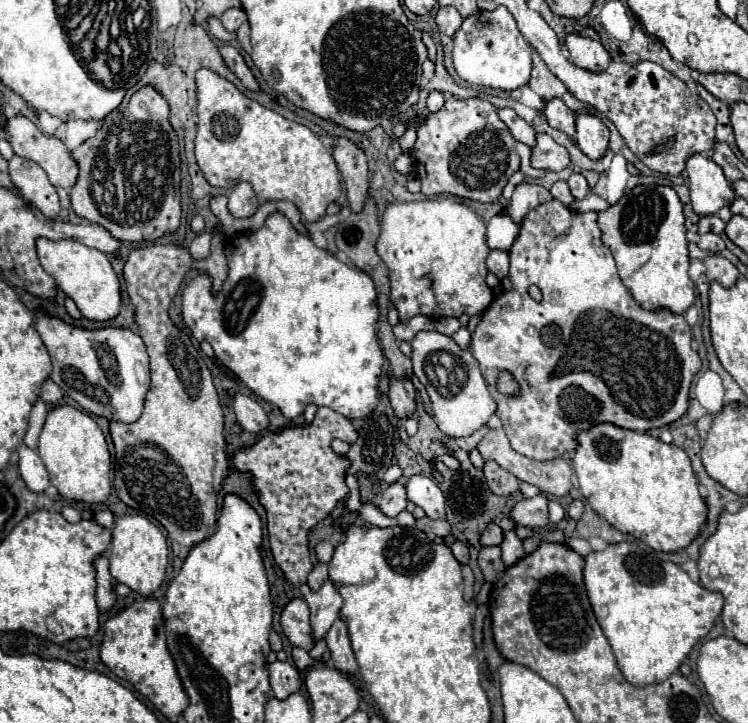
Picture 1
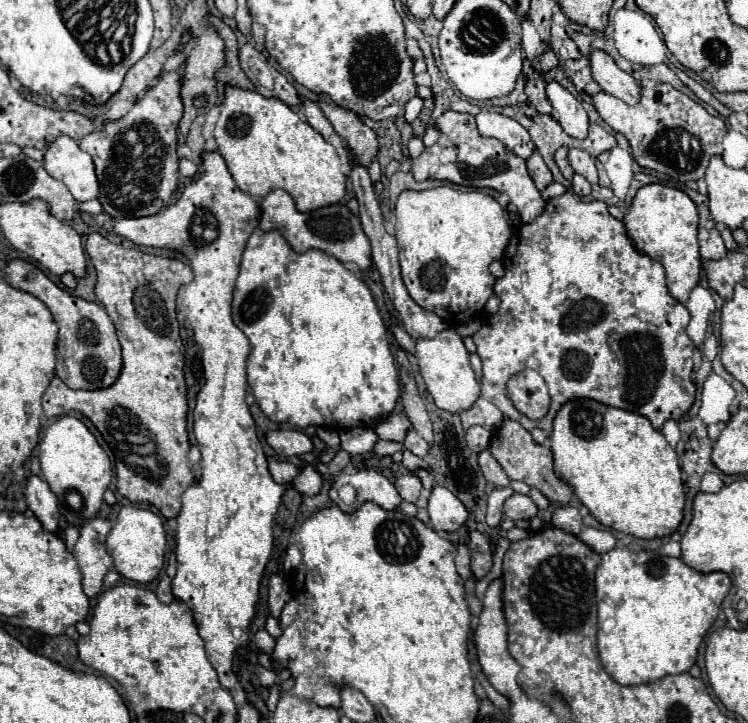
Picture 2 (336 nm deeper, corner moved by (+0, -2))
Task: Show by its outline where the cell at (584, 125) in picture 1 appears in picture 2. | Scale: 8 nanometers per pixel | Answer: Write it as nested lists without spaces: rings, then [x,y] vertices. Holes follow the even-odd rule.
[[[558,81],[546,83],[546,97],[552,103],[554,117],[558,113],[558,123],[562,129],[576,139],[584,139],[588,135],[588,115],[582,103]]]

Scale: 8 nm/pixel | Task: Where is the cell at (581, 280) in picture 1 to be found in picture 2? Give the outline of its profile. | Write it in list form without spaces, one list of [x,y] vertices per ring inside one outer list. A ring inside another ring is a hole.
[[[564,193],[560,197],[554,197],[546,203],[546,209],[544,213],[534,219],[532,223],[526,223],[522,225],[510,239],[508,243],[508,249],[506,249],[506,259],[504,259],[504,277],[502,279],[496,279],[494,283],[494,293],[498,295],[500,299],[500,309],[498,313],[494,313],[492,317],[488,317],[488,321],[480,327],[478,333],[472,335],[476,347],[478,347],[478,355],[482,359],[482,369],[484,369],[484,375],[482,375],[482,395],[494,403],[508,419],[514,419],[518,423],[522,423],[524,429],[532,431],[534,427],[540,427],[544,429],[546,433],[552,431],[552,419],[556,415],[556,411],[568,401],[568,399],[576,399],[576,397],[588,397],[588,399],[594,399],[594,401],[600,401],[604,405],[610,405],[610,407],[620,407],[620,409],[628,409],[628,411],[634,411],[634,413],[640,413],[644,417],[650,419],[650,423],[660,429],[664,425],[664,421],[668,419],[682,419],[692,401],[694,401],[694,393],[696,393],[696,387],[690,379],[692,375],[692,353],[694,353],[694,343],[690,341],[690,337],[686,335],[686,325],[690,321],[690,313],[688,309],[676,301],[674,297],[670,297],[668,293],[668,287],[666,287],[666,273],[664,273],[664,267],[662,263],[658,263],[656,259],[640,253],[634,245],[634,241],[626,235],[626,227],[622,221],[614,219],[610,213],[608,213],[608,205],[602,203],[602,201],[582,201],[578,195],[574,193]],[[522,369],[534,369],[538,371],[546,385],[548,385],[548,391],[550,391],[550,399],[552,399],[552,417],[544,417],[544,419],[538,419],[538,421],[532,421],[528,417],[524,417],[522,413],[516,413],[516,407],[510,403],[508,399],[508,393],[506,393],[506,383],[512,375],[520,373]]]

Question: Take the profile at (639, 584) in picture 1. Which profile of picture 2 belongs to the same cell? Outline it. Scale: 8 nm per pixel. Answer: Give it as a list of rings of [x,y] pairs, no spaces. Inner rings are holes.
[[[614,547],[602,555],[596,569],[596,605],[598,605],[598,651],[606,673],[620,685],[640,685],[690,671],[696,663],[698,647],[718,617],[722,599],[732,583],[724,571],[700,573],[682,559],[654,551],[628,551]]]

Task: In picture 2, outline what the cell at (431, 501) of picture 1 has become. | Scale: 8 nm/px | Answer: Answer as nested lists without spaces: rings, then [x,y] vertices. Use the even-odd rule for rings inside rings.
[[[434,485],[432,489],[428,501],[428,515],[436,531],[456,531],[468,519],[462,501],[442,485]]]

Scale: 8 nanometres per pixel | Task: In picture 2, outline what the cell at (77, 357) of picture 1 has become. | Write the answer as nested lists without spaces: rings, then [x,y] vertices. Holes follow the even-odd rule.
[[[14,259],[6,265],[6,281],[12,287],[38,297],[50,309],[60,327],[56,345],[56,375],[70,389],[104,389],[118,379],[122,369],[120,343],[116,339],[116,327],[102,305],[60,289],[42,273],[42,269],[24,259]]]

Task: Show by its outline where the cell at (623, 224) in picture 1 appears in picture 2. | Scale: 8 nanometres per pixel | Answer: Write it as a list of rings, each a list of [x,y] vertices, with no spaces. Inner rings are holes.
[[[644,185],[638,189],[630,211],[624,217],[630,239],[638,251],[658,259],[666,269],[668,291],[680,303],[688,301],[688,293],[700,279],[700,251],[698,251],[698,209],[696,203],[680,189],[666,185]]]

